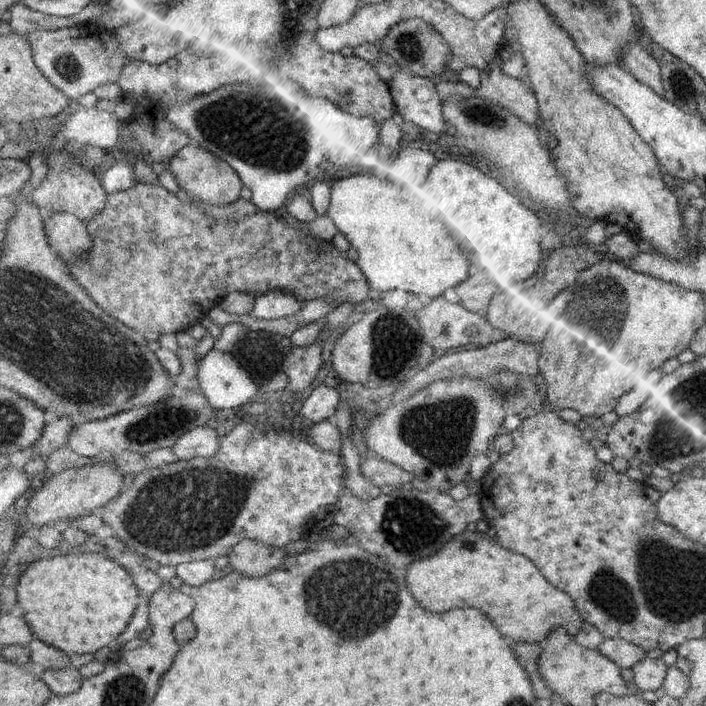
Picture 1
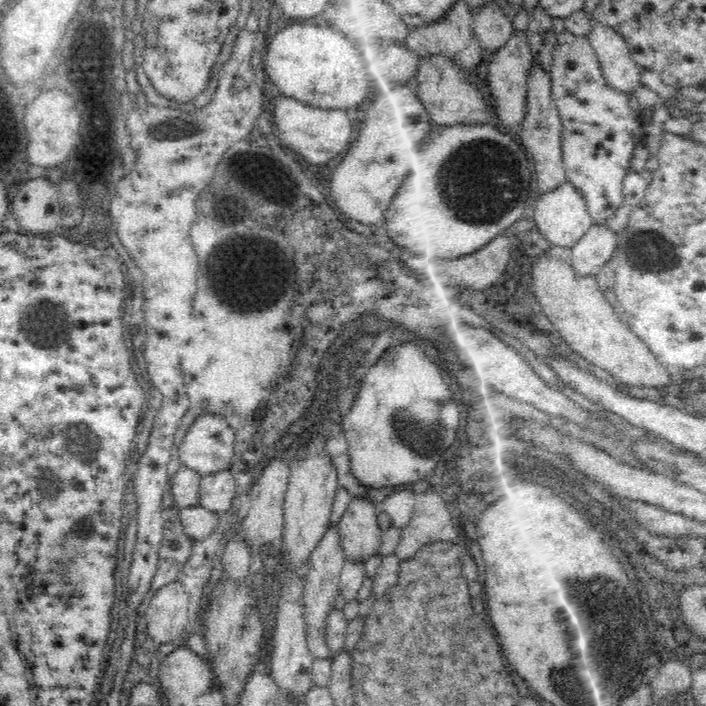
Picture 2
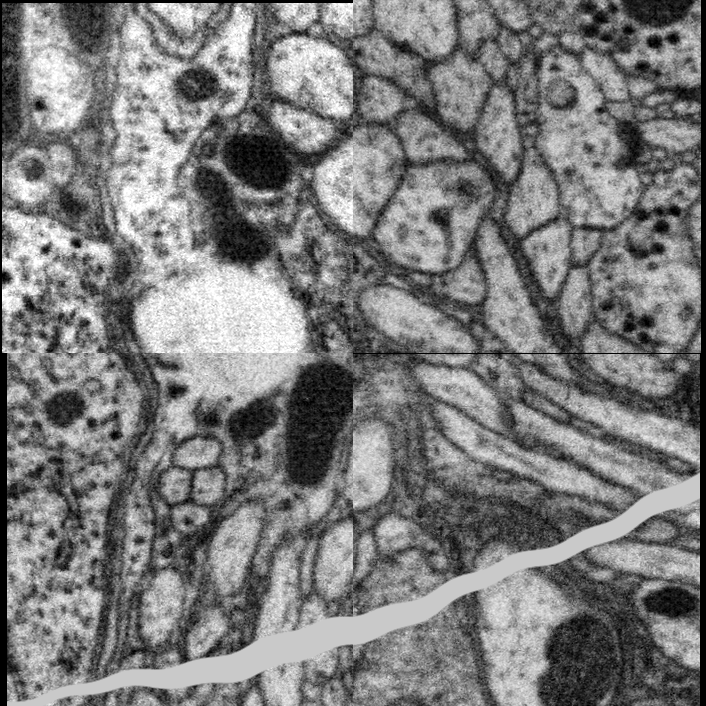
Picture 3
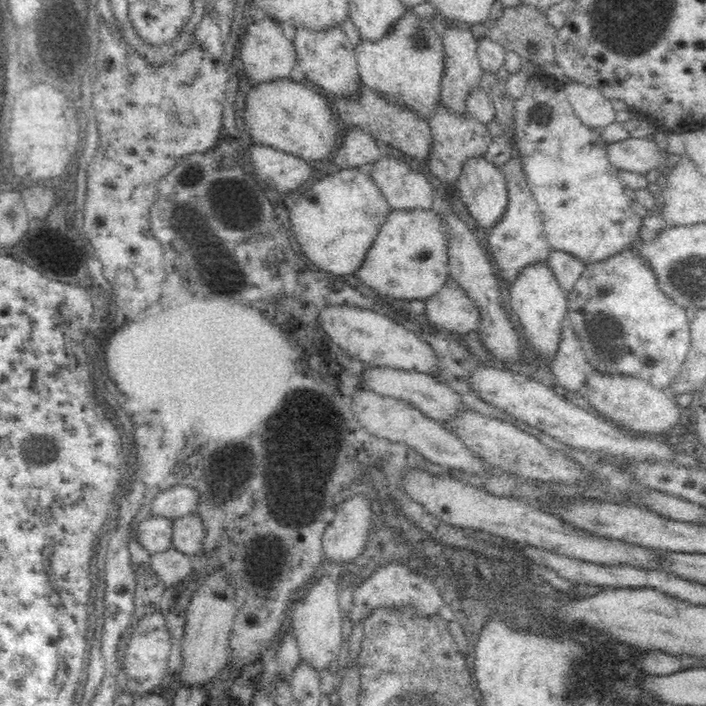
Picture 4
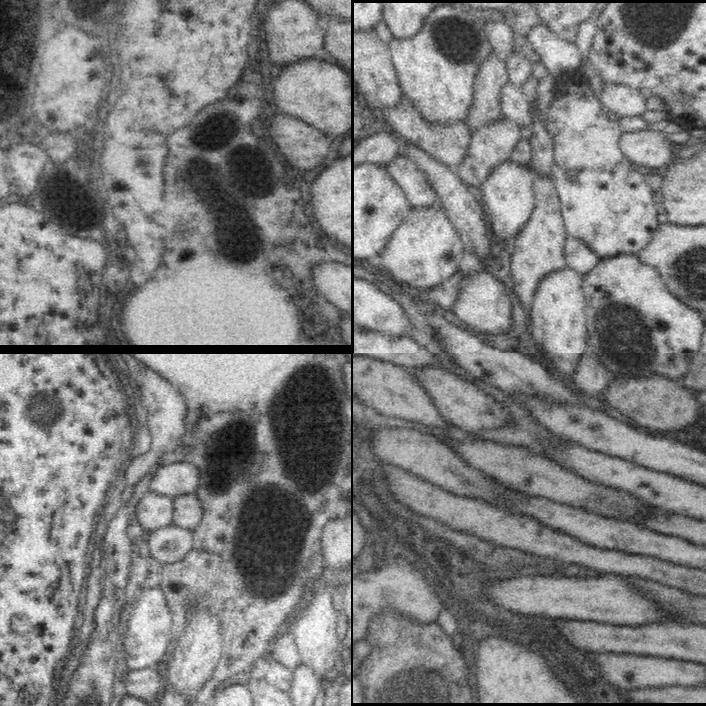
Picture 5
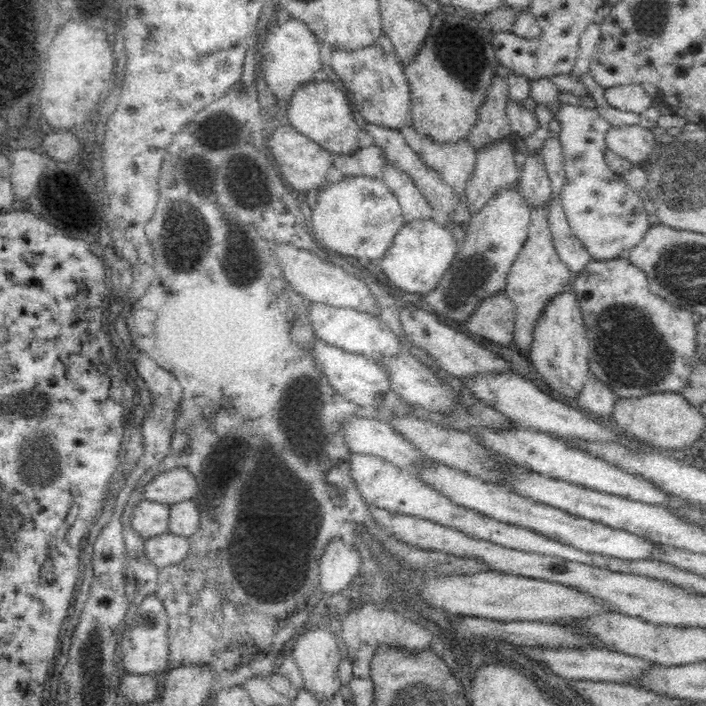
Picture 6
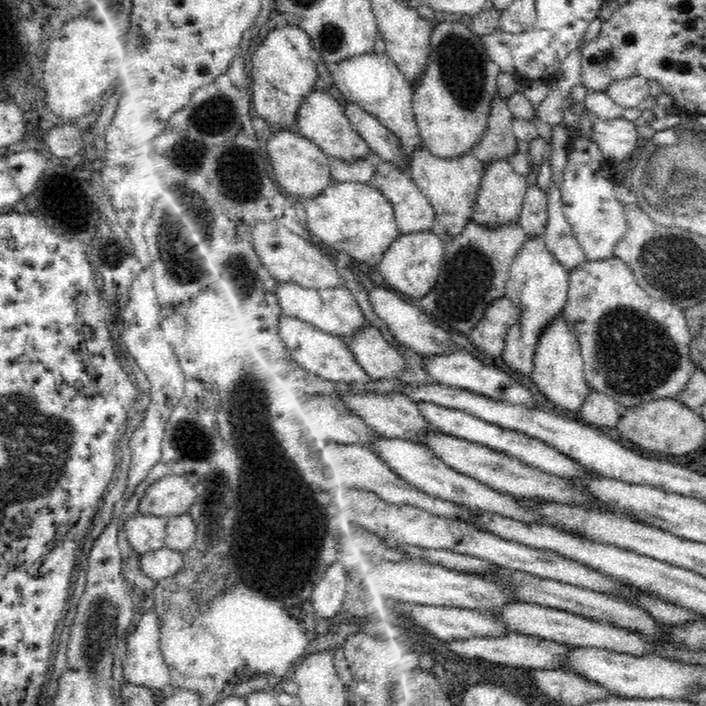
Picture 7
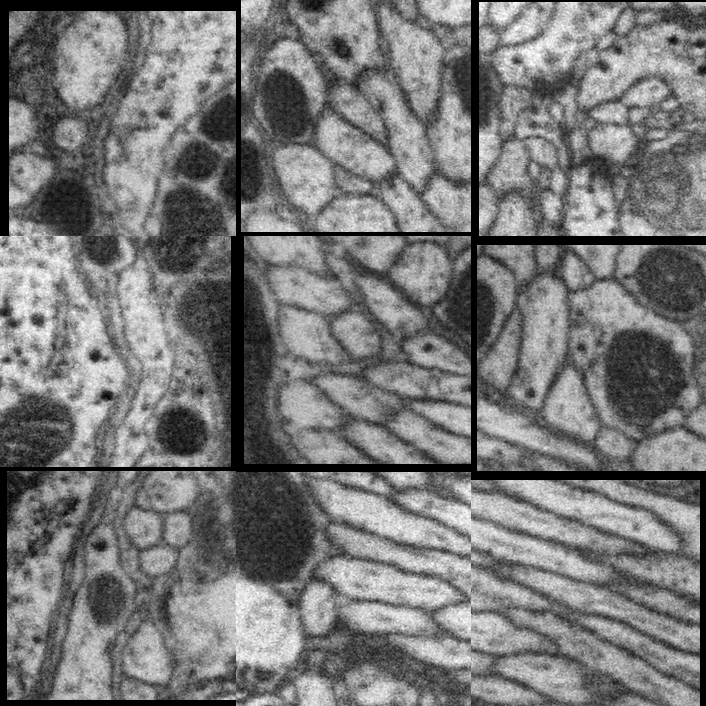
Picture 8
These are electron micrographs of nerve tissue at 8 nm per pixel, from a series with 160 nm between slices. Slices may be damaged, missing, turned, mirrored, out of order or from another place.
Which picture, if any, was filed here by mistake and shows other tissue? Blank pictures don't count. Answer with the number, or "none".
1

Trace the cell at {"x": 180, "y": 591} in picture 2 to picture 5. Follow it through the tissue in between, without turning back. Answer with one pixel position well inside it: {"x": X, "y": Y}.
{"x": 149, "y": 632}

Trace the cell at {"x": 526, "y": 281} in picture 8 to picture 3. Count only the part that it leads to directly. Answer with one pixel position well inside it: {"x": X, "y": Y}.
{"x": 460, "y": 82}

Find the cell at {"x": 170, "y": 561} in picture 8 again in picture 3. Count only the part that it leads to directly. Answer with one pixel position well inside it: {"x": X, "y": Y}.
{"x": 188, "y": 517}

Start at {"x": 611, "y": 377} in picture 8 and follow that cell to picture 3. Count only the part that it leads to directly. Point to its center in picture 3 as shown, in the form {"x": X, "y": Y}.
{"x": 646, "y": 286}

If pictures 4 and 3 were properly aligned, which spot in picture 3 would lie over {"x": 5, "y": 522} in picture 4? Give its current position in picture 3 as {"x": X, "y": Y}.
{"x": 19, "y": 476}

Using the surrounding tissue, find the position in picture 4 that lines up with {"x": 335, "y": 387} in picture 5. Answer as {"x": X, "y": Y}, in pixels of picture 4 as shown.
{"x": 324, "y": 410}

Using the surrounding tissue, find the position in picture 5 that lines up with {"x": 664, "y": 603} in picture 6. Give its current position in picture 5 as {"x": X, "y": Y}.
{"x": 663, "y": 599}

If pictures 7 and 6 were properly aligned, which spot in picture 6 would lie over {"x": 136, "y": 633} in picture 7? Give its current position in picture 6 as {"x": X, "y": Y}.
{"x": 133, "y": 628}

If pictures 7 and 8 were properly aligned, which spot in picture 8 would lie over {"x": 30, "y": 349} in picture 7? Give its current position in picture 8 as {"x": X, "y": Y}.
{"x": 22, "y": 339}

